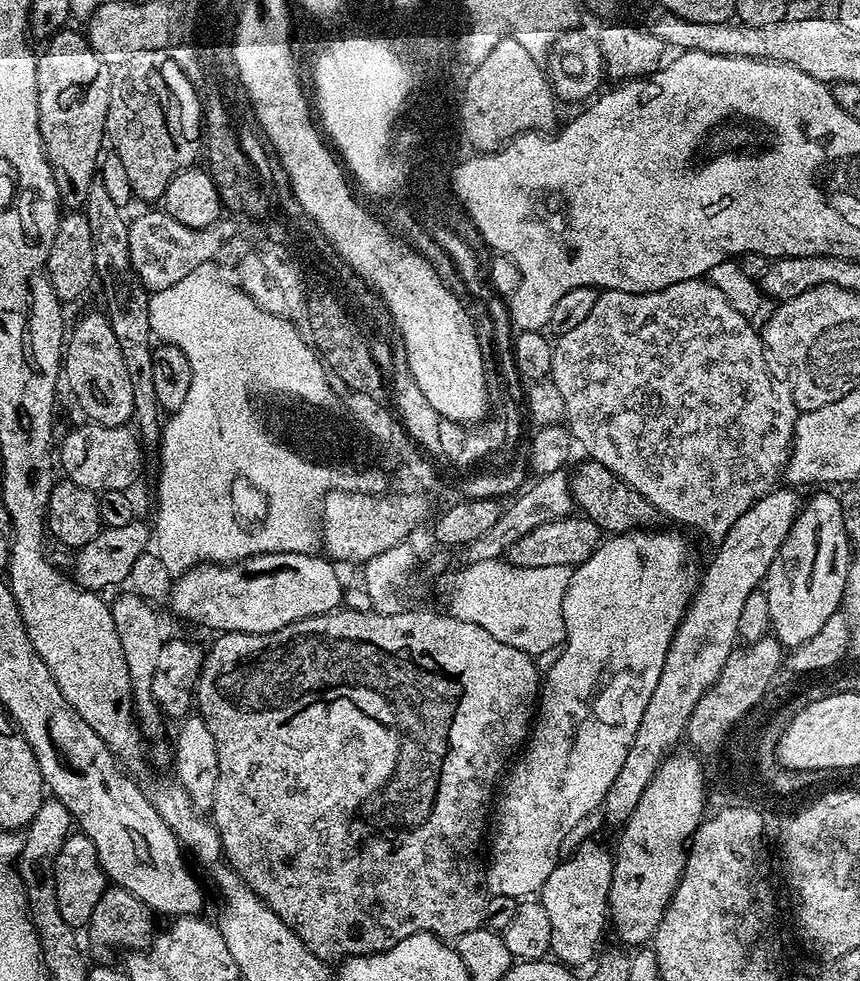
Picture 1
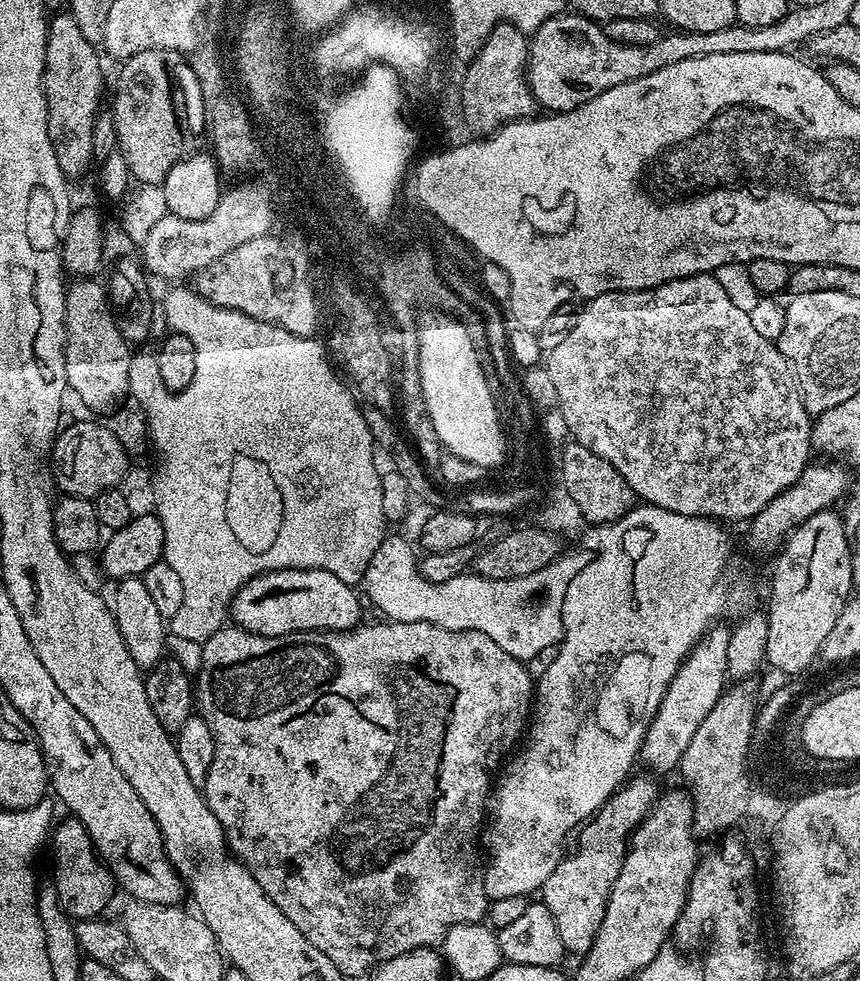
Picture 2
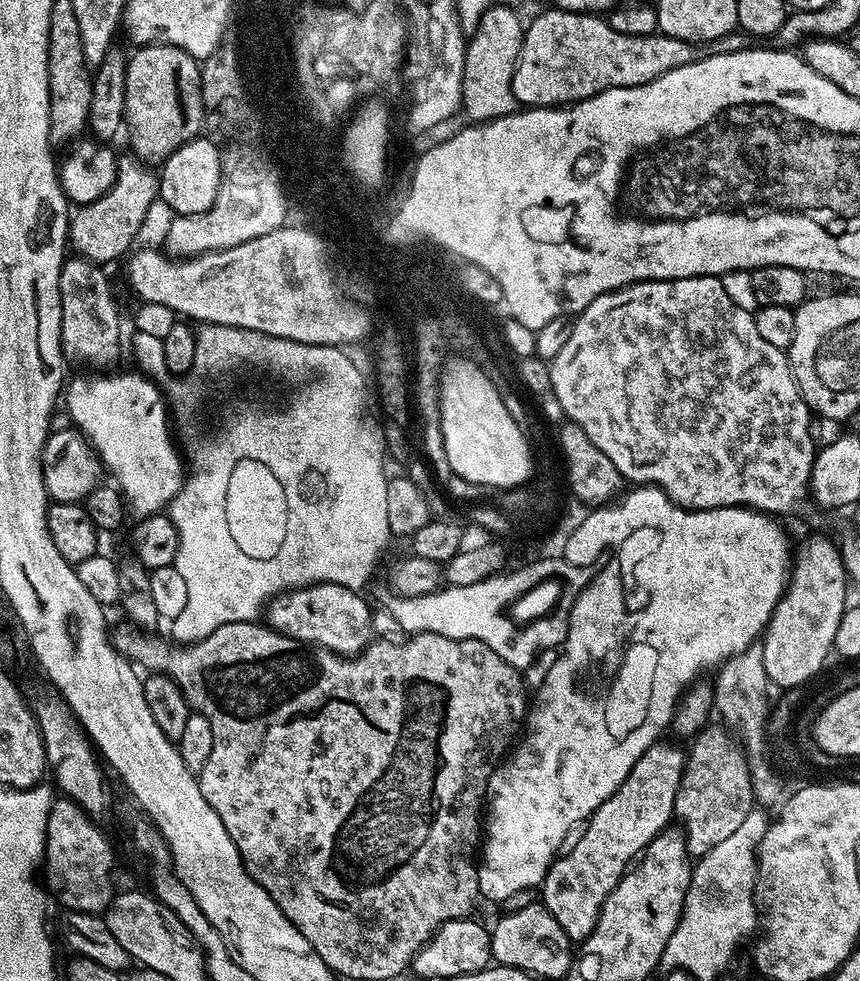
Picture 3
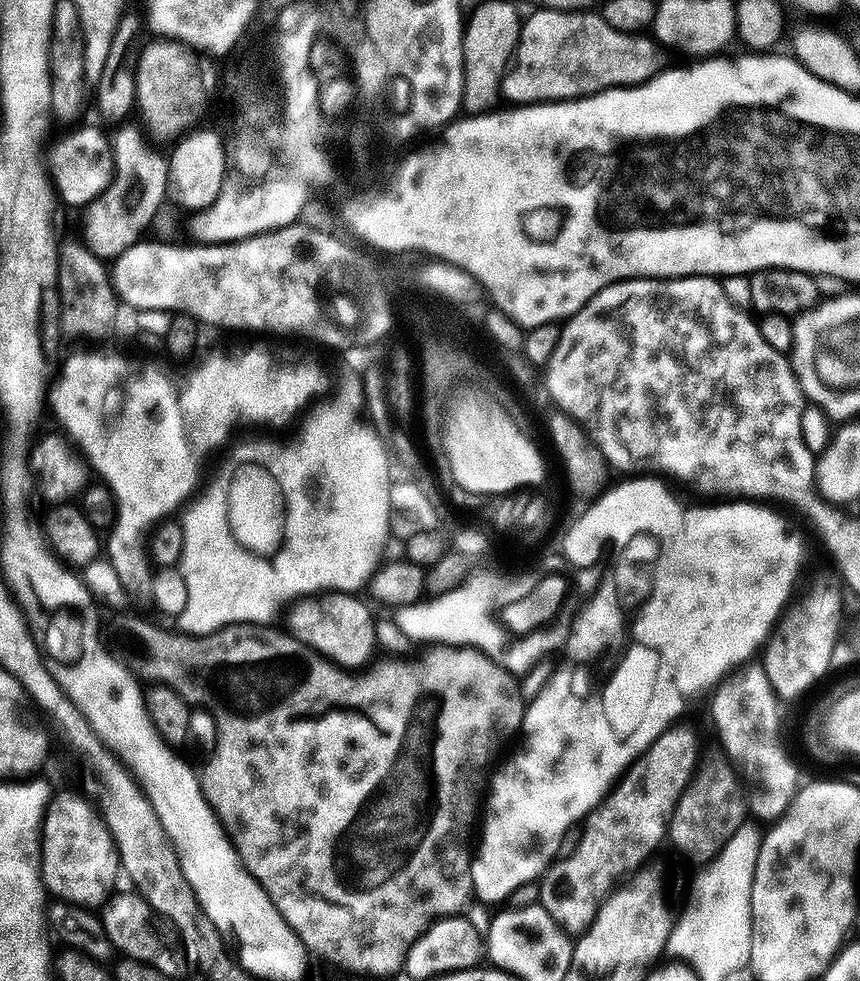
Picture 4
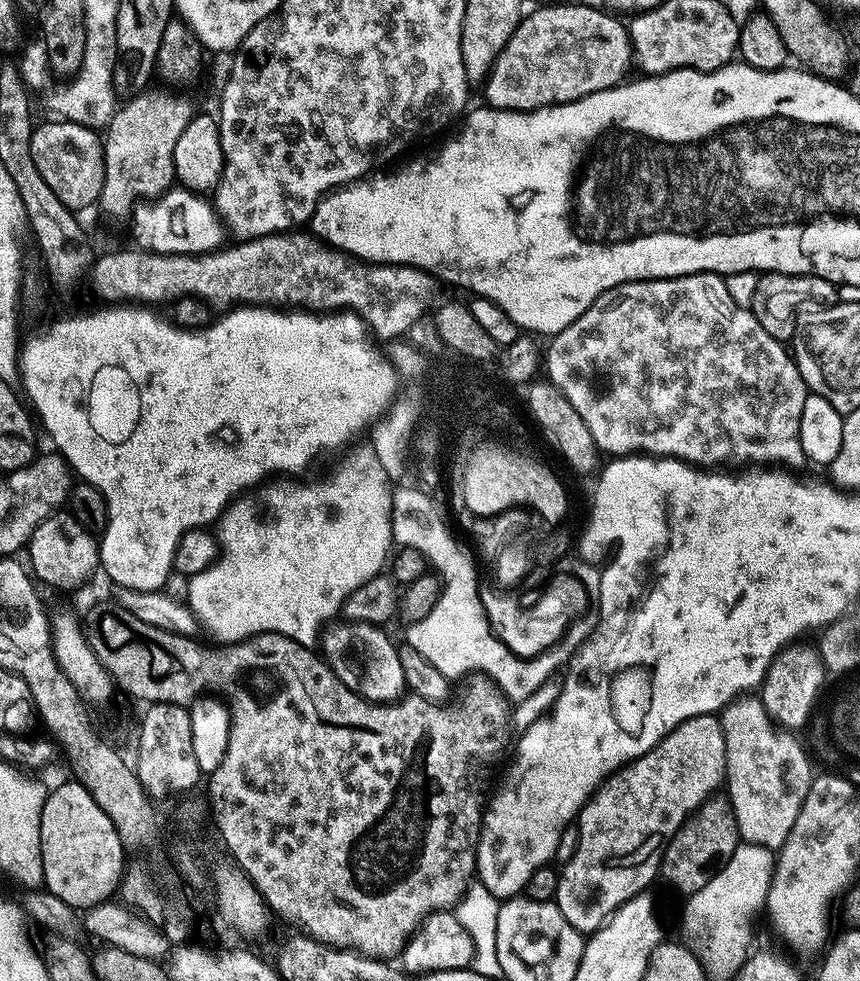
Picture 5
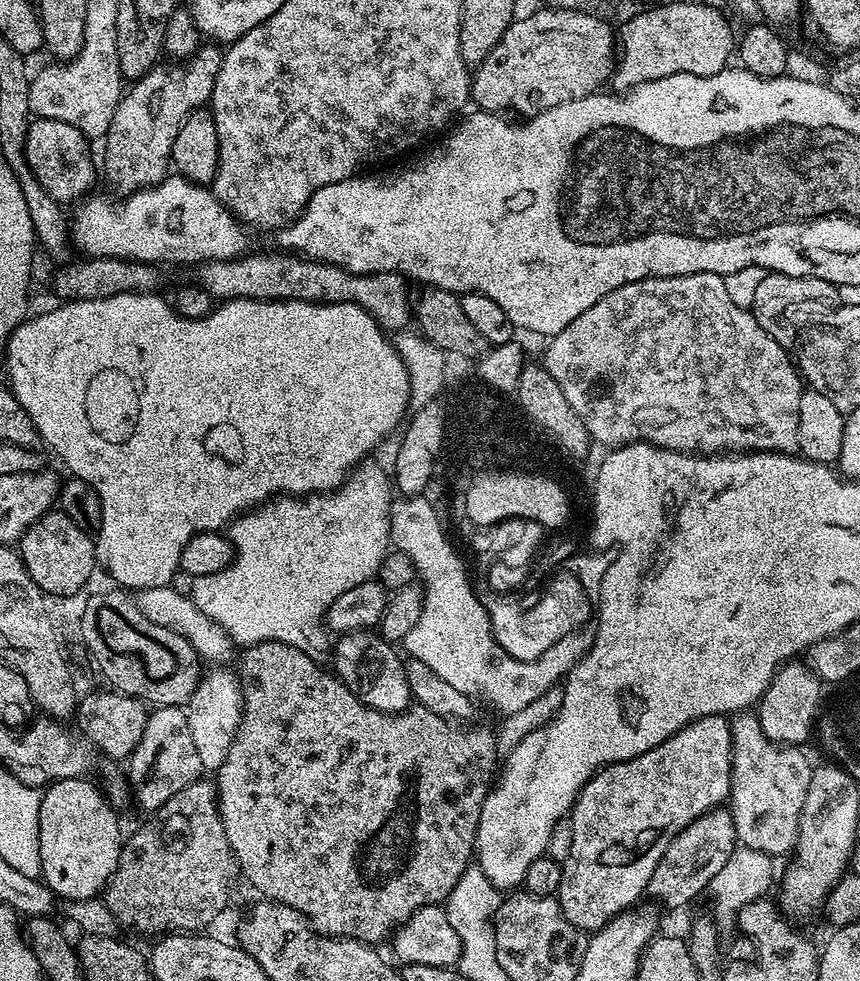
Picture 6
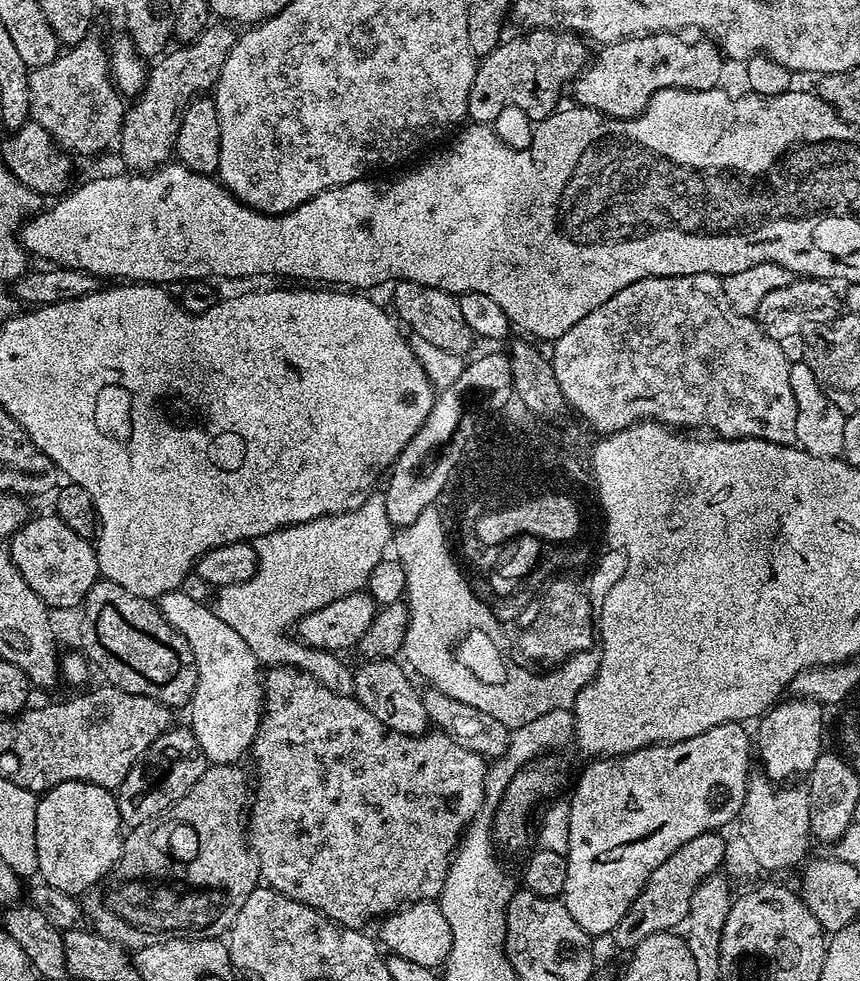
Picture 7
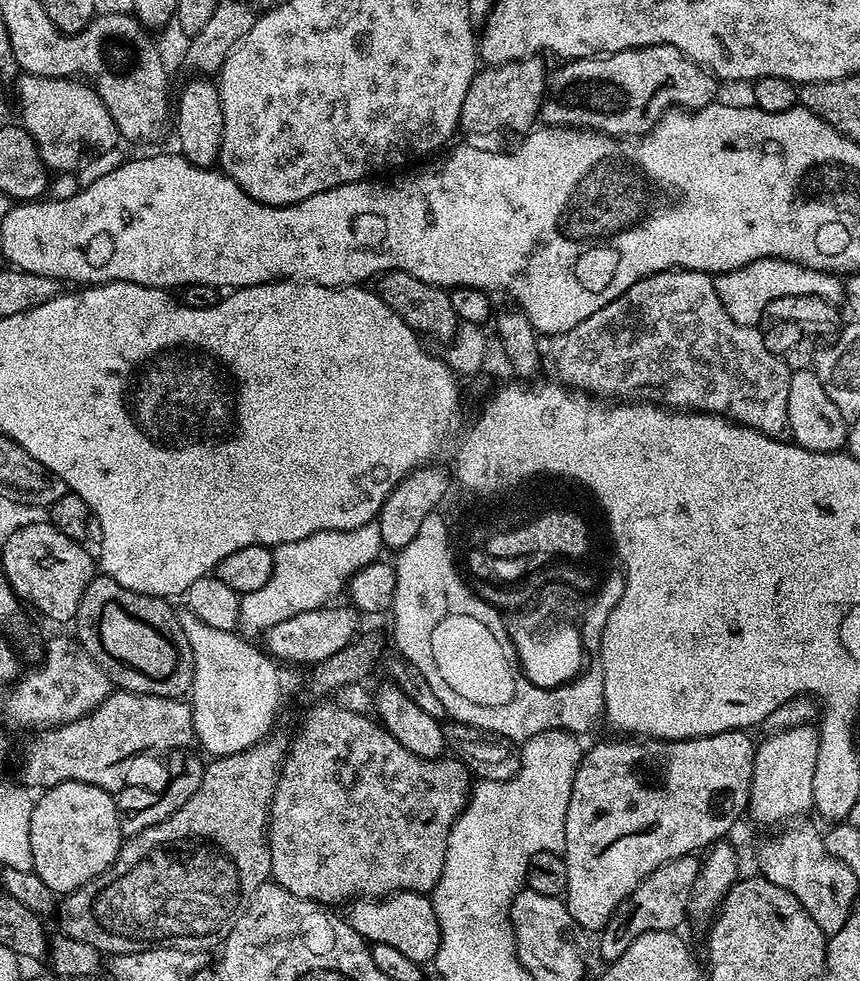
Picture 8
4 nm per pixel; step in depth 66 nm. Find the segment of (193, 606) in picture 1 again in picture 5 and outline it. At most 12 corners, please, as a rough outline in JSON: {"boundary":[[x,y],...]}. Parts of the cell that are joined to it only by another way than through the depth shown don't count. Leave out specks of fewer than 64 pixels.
{"boundary":[[383,627],[323,633],[332,673],[363,700],[406,688]]}

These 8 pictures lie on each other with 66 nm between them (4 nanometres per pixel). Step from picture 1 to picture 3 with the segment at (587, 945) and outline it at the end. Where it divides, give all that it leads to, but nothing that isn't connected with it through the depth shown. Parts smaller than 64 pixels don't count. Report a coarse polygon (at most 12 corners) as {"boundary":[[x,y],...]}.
{"boundary":[[654,743],[548,867],[542,904],[587,940],[669,827],[686,752]]}

